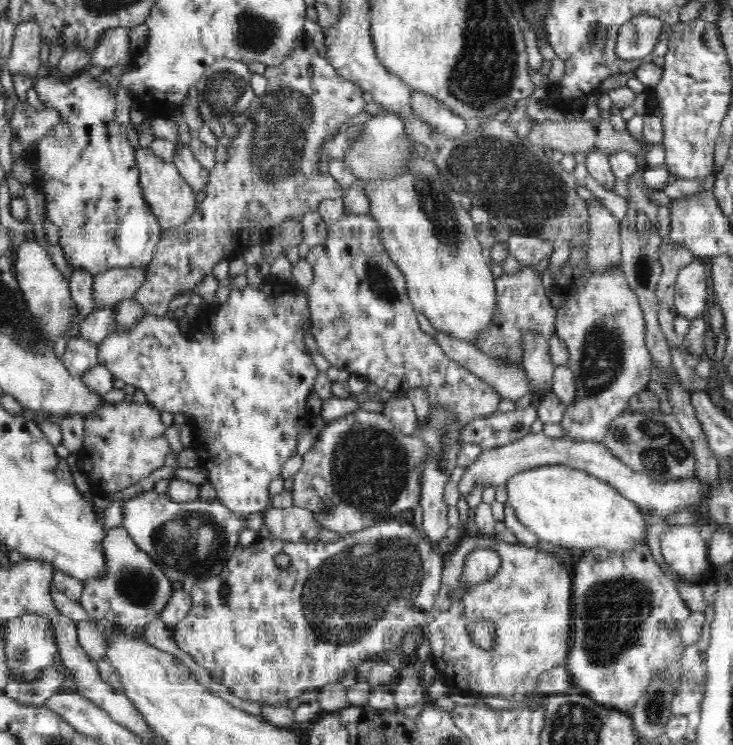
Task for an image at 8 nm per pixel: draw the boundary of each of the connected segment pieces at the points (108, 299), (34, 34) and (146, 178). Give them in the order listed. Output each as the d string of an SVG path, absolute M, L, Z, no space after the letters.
M112 268L94 276L92 291L94 291L94 303L96 303L97 308L112 308L120 303L121 300L134 299L134 294L142 287L145 274L146 269Z
M36 20L20 23L15 27L13 45L5 66L12 76L36 75L40 68L40 27Z
M135 148L136 162L140 169L140 188L150 213L157 219L163 231L180 227L188 222L196 211L196 191L182 178L177 166L172 161L165 161L156 156L150 149Z

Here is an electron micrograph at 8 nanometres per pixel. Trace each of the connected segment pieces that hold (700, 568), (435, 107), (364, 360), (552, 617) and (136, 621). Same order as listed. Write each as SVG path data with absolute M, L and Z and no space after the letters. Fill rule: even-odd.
M672 525L663 534L661 554L666 564L677 571L678 578L701 582L701 575L710 566L708 542L697 525Z
M420 91L411 92L410 107L418 119L436 127L448 137L459 137L468 132L465 118L454 114L444 103Z
M344 214L328 227L327 240L323 245L310 249L305 260L312 266L314 274L312 285L305 289L308 293L310 332L319 353L331 366L367 377L381 389L390 391L392 396L404 396L411 388L424 388L428 391L431 407L440 405L456 412L456 419L464 426L498 410L501 396L495 389L480 376L448 358L440 344L418 326L417 312L407 295L406 278L382 245L380 228L372 216Z
M496 537L459 540L451 551L444 551L444 559L441 587L436 595L434 608L422 626L424 638L430 644L436 670L440 672L446 685L459 693L490 696L512 702L532 700L531 697L537 695L540 676L547 670L564 665L570 652L572 575L568 574L566 567L554 553L520 543L500 543L500 539ZM476 549L497 552L501 558L501 567L492 578L470 588L466 594L460 596L460 600L453 600L451 590L458 586L466 555ZM480 620L493 622L495 626L495 641L489 649L477 647L469 635L469 624Z
M123 527L106 530L102 540L106 570L102 576L84 582L84 590L79 604L92 620L110 620L131 635L143 634L144 627L156 618L160 619L164 607L168 604L174 590L173 579L164 569L154 562L144 550L138 548Z

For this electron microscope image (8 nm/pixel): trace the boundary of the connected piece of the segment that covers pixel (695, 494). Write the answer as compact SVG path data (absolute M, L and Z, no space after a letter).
M530 433L519 441L505 444L501 447L484 449L474 464L466 467L465 473L459 482L460 498L466 500L469 492L482 486L484 488L506 485L516 472L528 470L544 464L562 464L586 471L592 476L597 476L624 498L635 502L642 511L649 511L653 515L665 517L677 511L687 510L690 505L704 501L709 495L709 488L695 476L678 482L655 482L648 475L634 472L627 464L617 459L600 442L587 440L566 440L565 438L551 438L540 433Z

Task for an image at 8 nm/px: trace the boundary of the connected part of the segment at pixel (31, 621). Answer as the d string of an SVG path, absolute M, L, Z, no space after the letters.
M27 614L10 619L4 625L1 636L4 640L4 654L7 665L16 681L32 681L41 676L42 670L51 667L59 652L50 619L39 614Z

